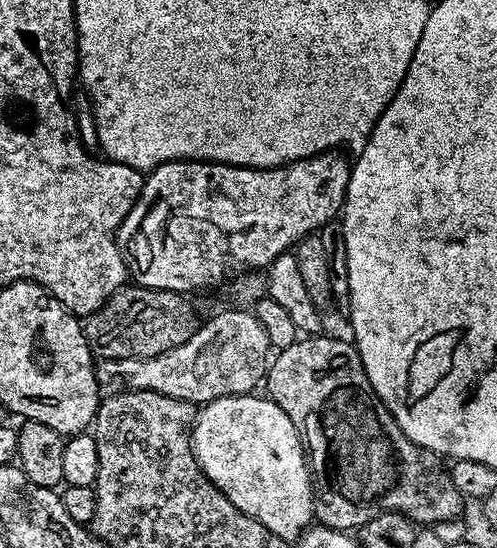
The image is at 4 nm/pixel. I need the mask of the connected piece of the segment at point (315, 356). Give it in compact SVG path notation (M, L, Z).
M324 334L305 336L291 343L289 347L276 353L265 377L266 395L285 410L295 428L303 429L307 420L295 420L295 416L303 416L303 412L311 412L339 380L343 380L343 372L355 364L360 358L359 351L350 341L327 338Z

